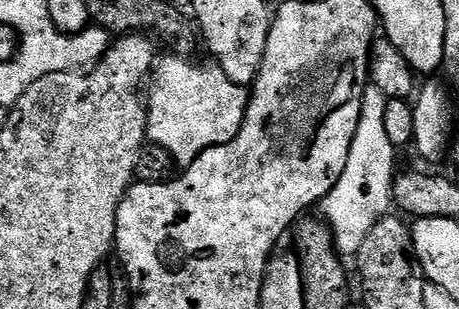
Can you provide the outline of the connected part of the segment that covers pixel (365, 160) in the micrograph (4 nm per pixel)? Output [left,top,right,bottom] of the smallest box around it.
[318,83,398,257]

